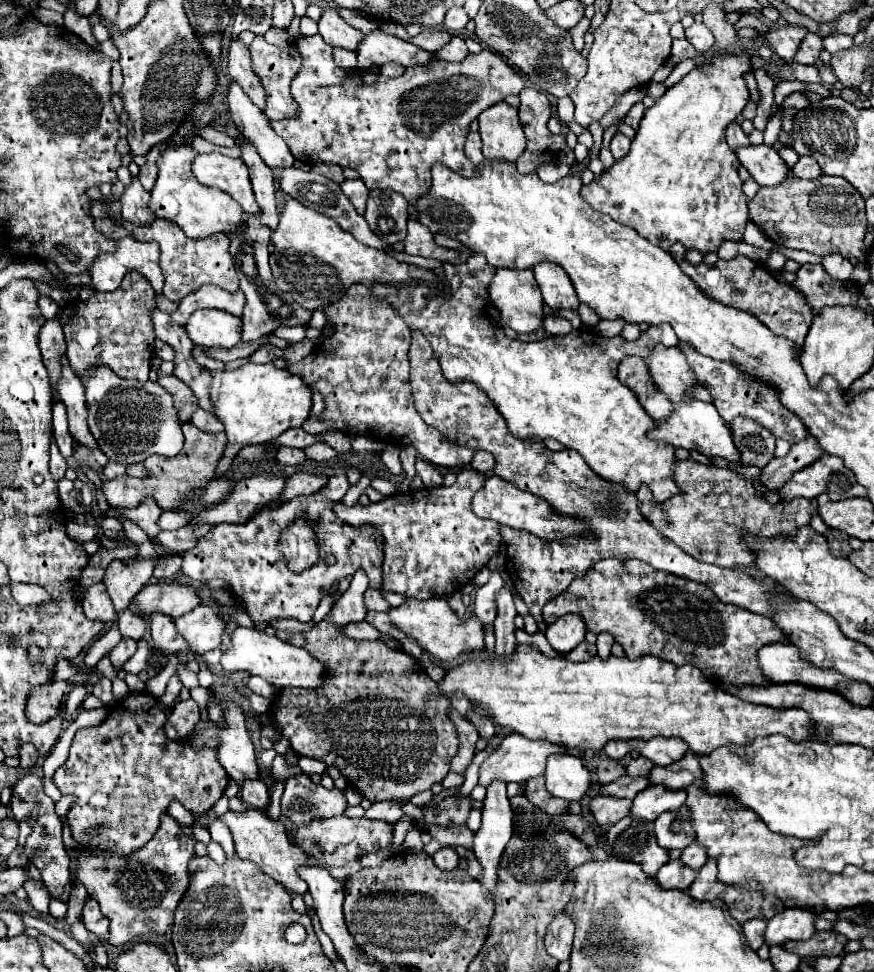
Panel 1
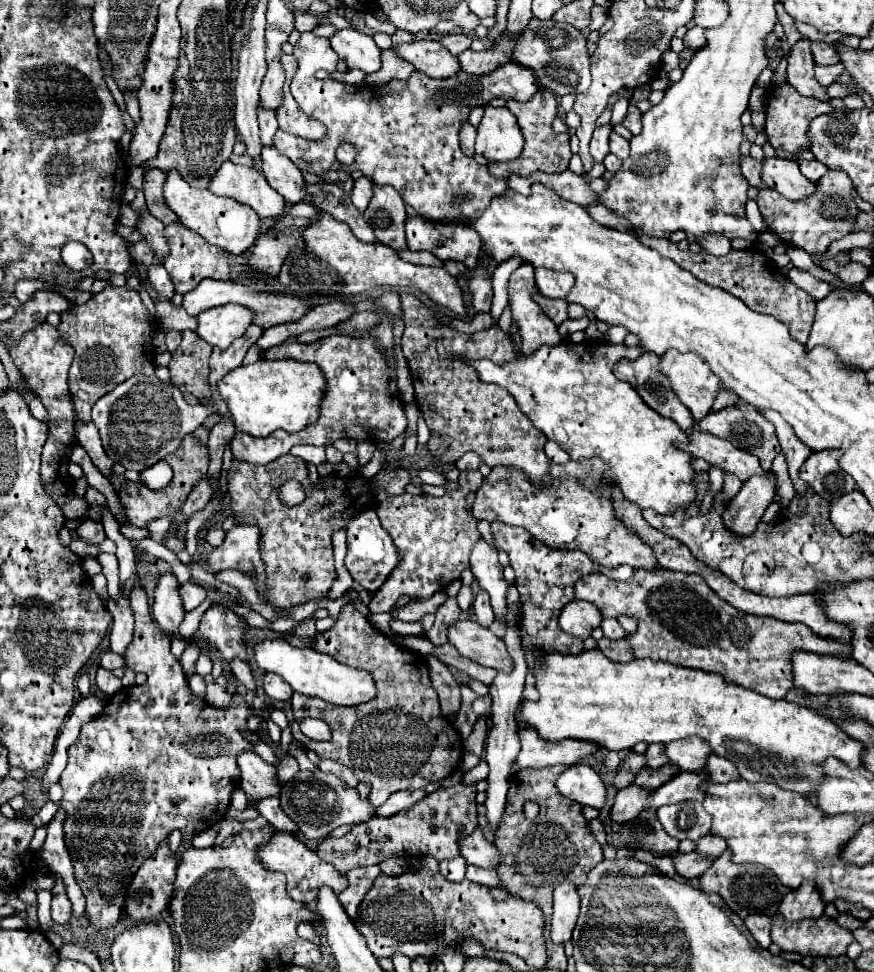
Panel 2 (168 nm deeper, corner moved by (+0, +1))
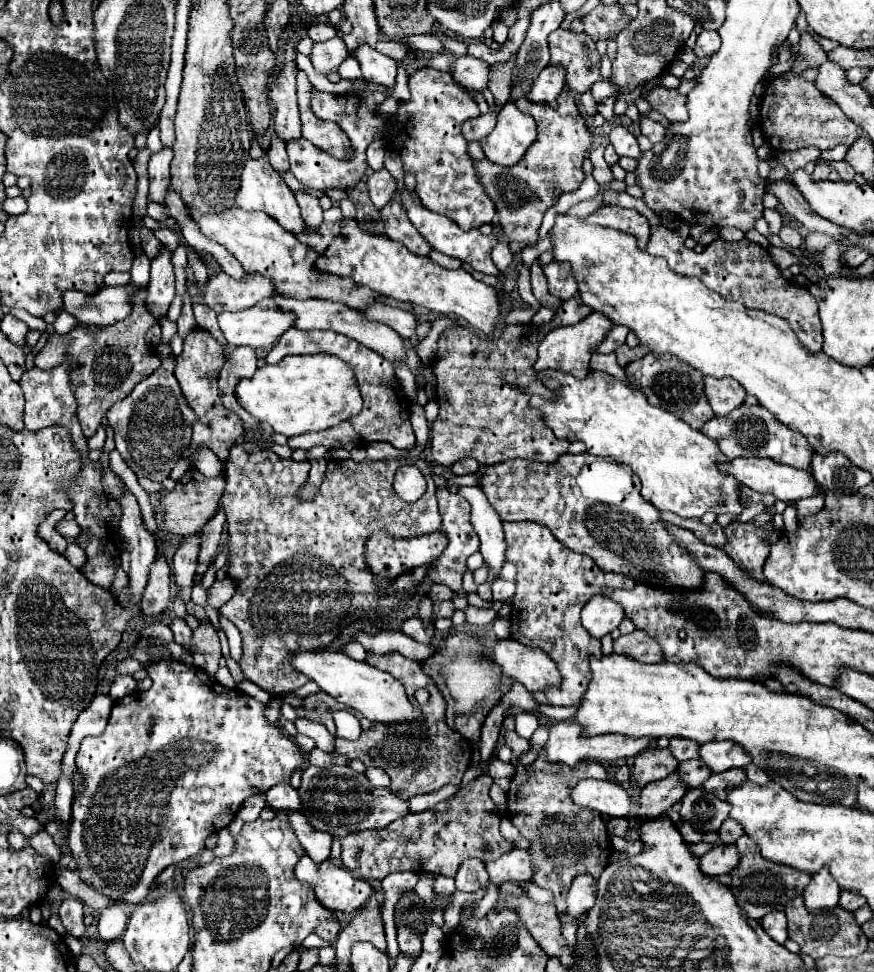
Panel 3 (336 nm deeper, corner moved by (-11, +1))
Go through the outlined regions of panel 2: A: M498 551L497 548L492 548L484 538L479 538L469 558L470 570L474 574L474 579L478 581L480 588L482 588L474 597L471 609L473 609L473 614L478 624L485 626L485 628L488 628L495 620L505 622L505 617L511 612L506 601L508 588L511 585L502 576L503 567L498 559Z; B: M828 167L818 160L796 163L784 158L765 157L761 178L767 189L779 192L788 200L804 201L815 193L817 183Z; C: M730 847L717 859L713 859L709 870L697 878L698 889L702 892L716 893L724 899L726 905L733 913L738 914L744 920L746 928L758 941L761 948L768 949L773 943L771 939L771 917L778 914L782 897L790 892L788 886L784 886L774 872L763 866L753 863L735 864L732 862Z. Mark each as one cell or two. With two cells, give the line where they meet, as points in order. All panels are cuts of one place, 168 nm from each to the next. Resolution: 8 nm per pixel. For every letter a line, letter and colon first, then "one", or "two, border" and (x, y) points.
A: two, border (481, 590), (483, 589), (489, 596), (495, 619)
B: two, border (798, 162), (801, 172), (816, 183)
C: two, border (771, 916), (766, 913), (754, 912), (743, 919)

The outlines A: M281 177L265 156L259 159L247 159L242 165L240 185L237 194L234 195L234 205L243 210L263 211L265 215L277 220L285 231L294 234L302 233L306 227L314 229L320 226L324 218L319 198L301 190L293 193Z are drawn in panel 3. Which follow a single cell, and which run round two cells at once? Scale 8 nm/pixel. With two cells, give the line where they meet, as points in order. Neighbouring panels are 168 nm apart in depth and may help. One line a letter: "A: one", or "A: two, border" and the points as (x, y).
A: two, border (294, 193), (294, 198), (300, 208), (300, 215), (306, 226)

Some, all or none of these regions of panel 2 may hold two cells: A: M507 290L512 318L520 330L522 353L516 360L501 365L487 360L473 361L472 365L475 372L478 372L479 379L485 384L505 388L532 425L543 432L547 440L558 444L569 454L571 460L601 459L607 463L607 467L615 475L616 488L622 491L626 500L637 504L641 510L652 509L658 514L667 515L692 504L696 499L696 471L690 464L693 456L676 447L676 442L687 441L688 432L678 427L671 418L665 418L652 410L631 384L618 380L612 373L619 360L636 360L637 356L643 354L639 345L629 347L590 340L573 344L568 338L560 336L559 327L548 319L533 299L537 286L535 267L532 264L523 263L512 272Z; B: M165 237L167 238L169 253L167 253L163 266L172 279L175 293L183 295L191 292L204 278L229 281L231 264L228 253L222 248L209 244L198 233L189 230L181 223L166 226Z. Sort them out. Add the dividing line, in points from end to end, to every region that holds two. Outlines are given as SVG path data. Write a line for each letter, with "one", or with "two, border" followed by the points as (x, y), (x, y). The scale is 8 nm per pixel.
A: two, border (565, 340), (553, 346), (543, 344), (536, 351), (528, 355), (520, 355)
B: one

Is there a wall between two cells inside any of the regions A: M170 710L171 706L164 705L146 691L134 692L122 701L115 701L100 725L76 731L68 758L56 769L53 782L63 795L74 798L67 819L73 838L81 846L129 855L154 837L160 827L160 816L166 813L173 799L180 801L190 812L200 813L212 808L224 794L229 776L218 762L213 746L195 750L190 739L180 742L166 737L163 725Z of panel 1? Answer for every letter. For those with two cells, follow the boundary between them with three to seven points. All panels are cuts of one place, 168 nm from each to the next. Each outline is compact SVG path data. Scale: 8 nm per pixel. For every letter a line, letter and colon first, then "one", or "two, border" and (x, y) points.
A: one

